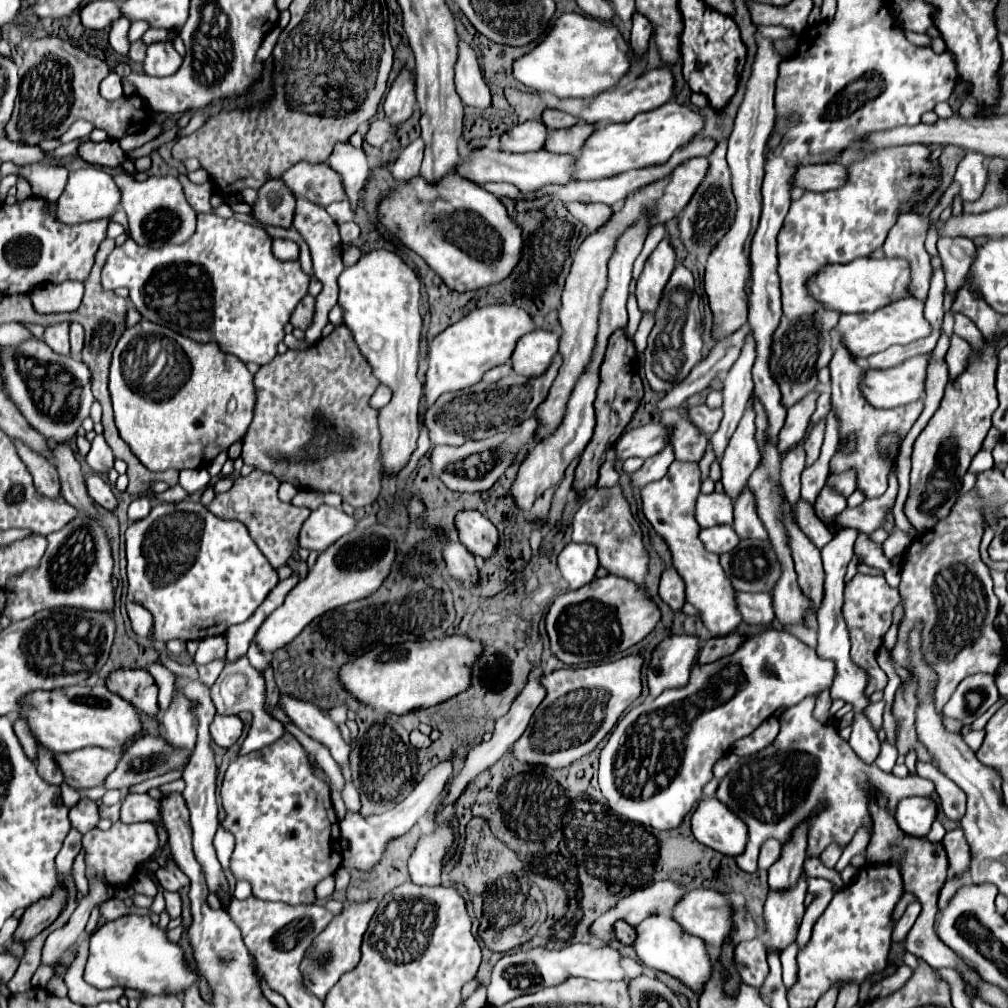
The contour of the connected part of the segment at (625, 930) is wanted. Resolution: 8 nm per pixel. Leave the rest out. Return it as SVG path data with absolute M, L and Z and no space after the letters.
M616 921L614 923L614 935L624 945L632 945L632 941L634 941L634 929L626 921Z

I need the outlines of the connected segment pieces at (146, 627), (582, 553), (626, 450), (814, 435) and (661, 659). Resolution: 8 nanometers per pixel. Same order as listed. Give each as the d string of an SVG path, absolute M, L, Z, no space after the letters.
M126 603L126 611L128 611L128 617L130 617L130 623L132 623L132 631L138 635L138 637L146 637L150 633L150 613L138 605L138 603Z
M568 543L558 555L558 567L562 577L568 581L570 589L578 589L590 583L598 569L598 555L592 545Z
M652 421L638 429L626 431L614 445L616 461L626 461L628 457L648 459L656 455L668 443L668 425L662 421Z
M820 421L818 425L814 425L804 441L804 449L806 449L806 465L812 465L818 455L820 455L820 445L822 445L822 437L824 437L824 421Z
M686 633L666 637L654 649L652 661L648 663L648 687L652 699L668 689L686 687L698 649L698 639Z

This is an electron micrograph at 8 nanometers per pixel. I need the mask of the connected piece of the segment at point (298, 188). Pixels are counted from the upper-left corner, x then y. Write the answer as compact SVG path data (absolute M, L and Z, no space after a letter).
M300 161L290 167L282 181L296 193L296 197L306 197L318 205L330 205L332 201L344 201L344 185L340 175L328 163Z

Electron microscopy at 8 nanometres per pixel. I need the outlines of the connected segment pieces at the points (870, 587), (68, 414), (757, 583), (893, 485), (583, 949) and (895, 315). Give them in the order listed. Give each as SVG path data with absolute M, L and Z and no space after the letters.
M856 573L844 587L844 605L842 605L842 617L846 621L848 633L850 633L850 641L852 641L852 657L854 663L860 665L862 669L868 669L870 673L870 683L866 693L872 695L878 689L884 689L888 683L886 673L878 667L876 663L876 651L884 641L886 631L892 625L892 617L894 617L894 609L900 603L900 595L898 589L888 587L884 577L874 577L874 575L862 575Z
M30 339L20 347L6 349L2 353L2 369L6 369L8 397L12 397L16 407L36 431L56 441L70 441L76 435L94 403L90 391L90 369L86 369L82 361L62 357L44 341Z
M740 541L732 553L720 555L720 565L736 591L770 591L778 577L770 541Z
M896 471L890 473L888 479L888 491L880 497L874 499L866 499L862 505L858 507L846 507L836 519L834 519L834 529L842 529L842 527L854 527L862 533L872 533L882 525L884 515L892 509L894 499L898 493L898 477Z
M576 943L560 951L548 951L548 949L528 949L518 951L514 955L504 955L492 971L492 979L488 985L488 999L486 1005L500 1007L508 1001L522 997L526 993L536 993L544 987L552 987L562 983L568 977L584 977L594 981L604 979L622 979L620 969L620 951L612 947L594 947L588 943Z
M906 297L902 301L894 301L894 305L886 305L886 309L878 309L874 313L856 313L856 315L844 315L840 317L838 329L834 333L846 343L846 347L852 351L858 359L868 359L874 353L886 351L892 345L908 345L916 339L928 337L932 333L930 323L924 319L924 301L916 297Z

